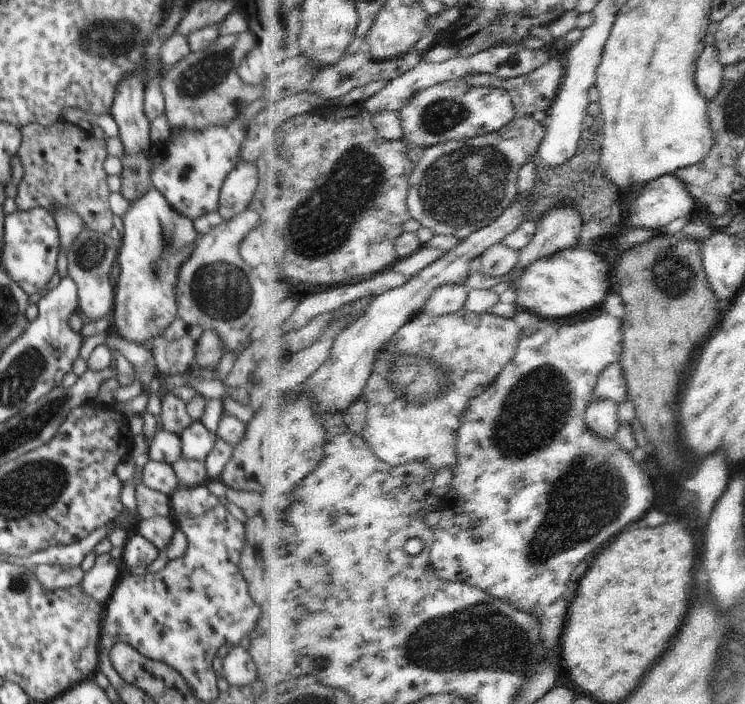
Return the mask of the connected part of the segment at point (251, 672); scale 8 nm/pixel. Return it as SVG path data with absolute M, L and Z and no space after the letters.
M245 643L231 647L222 660L222 674L230 685L248 685L256 680L256 666Z

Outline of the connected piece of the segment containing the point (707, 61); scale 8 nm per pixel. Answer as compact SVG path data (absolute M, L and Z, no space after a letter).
M709 45L706 48L698 66L697 84L704 97L710 102L720 93L720 90L724 86L724 67L713 45Z

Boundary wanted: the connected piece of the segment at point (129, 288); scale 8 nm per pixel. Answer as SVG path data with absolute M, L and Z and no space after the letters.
M156 188L148 189L134 201L129 201L127 212L121 218L122 224L124 225L124 234L122 234L122 240L117 254L117 262L118 265L120 265L120 277L118 278L118 281L114 283L115 300L111 315L111 323L118 328L118 335L121 338L137 344L146 344L146 342L150 342L155 337L162 336L165 329L177 318L177 303L175 302L175 297L178 272L181 265L190 258L190 254L193 252L194 246L197 243L198 233L195 230L193 221L188 219L186 216L183 216L181 213L178 213Z

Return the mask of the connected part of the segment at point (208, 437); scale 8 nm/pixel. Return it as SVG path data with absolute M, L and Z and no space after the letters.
M193 421L181 434L181 452L184 459L204 461L214 447L217 435L200 421Z

